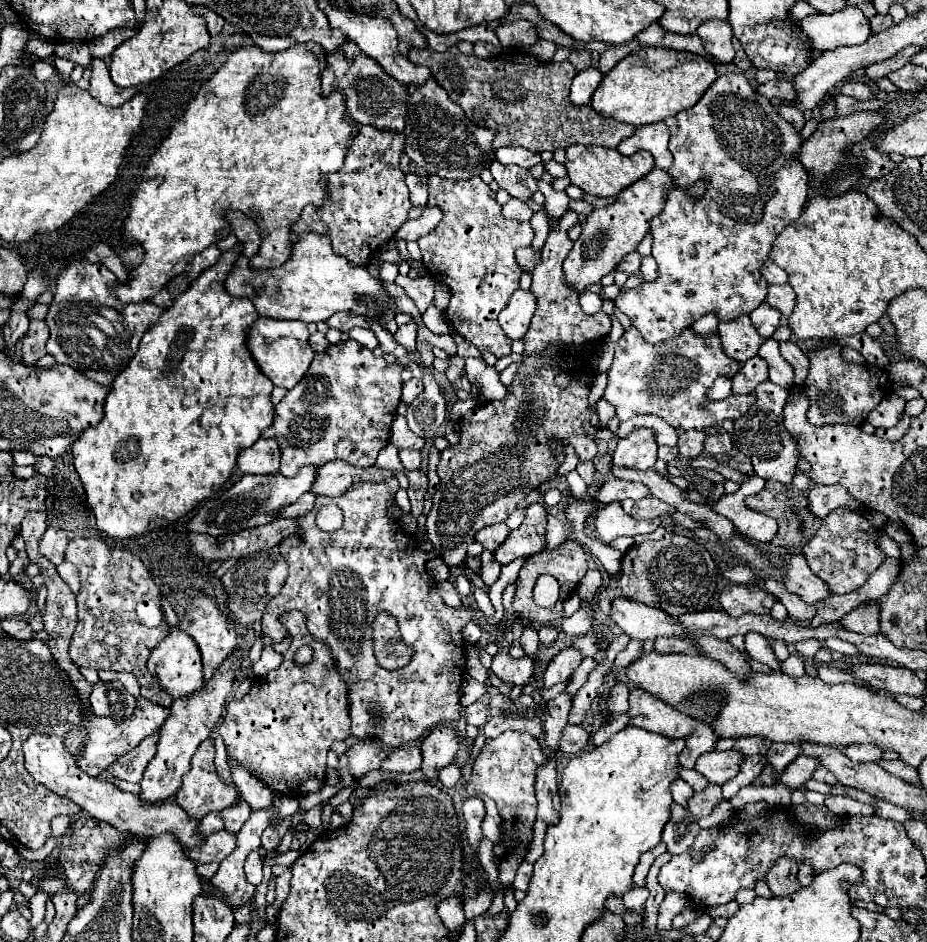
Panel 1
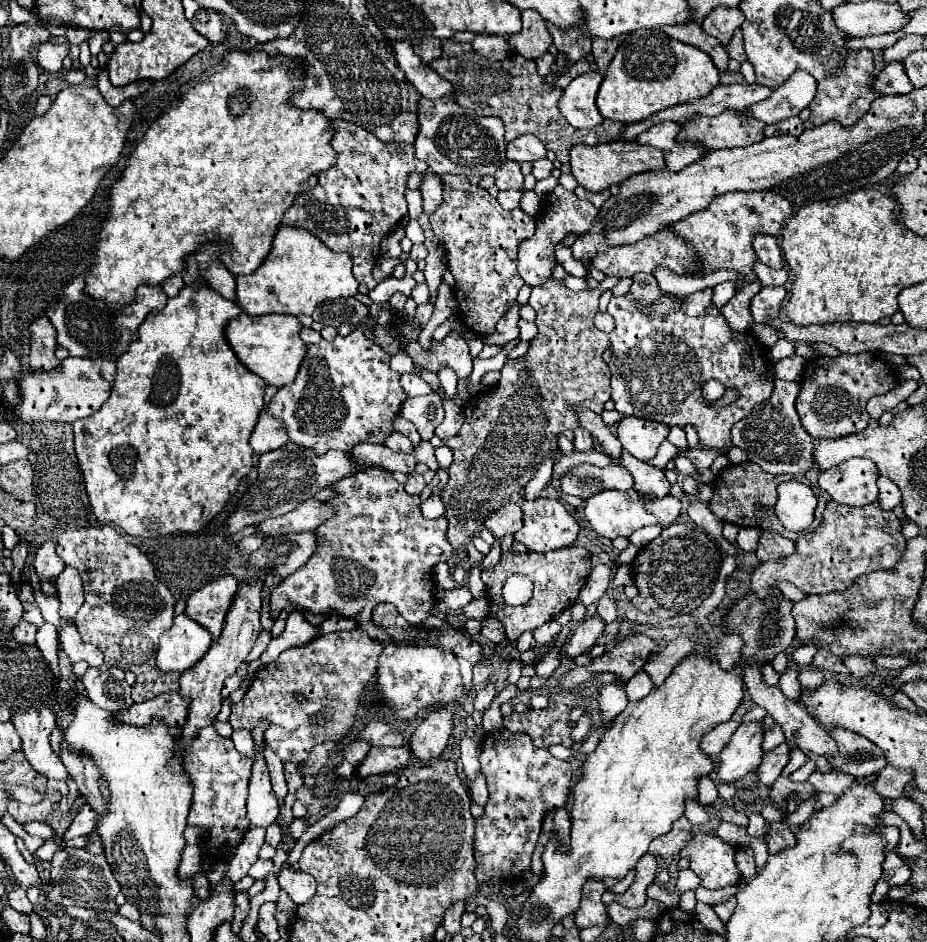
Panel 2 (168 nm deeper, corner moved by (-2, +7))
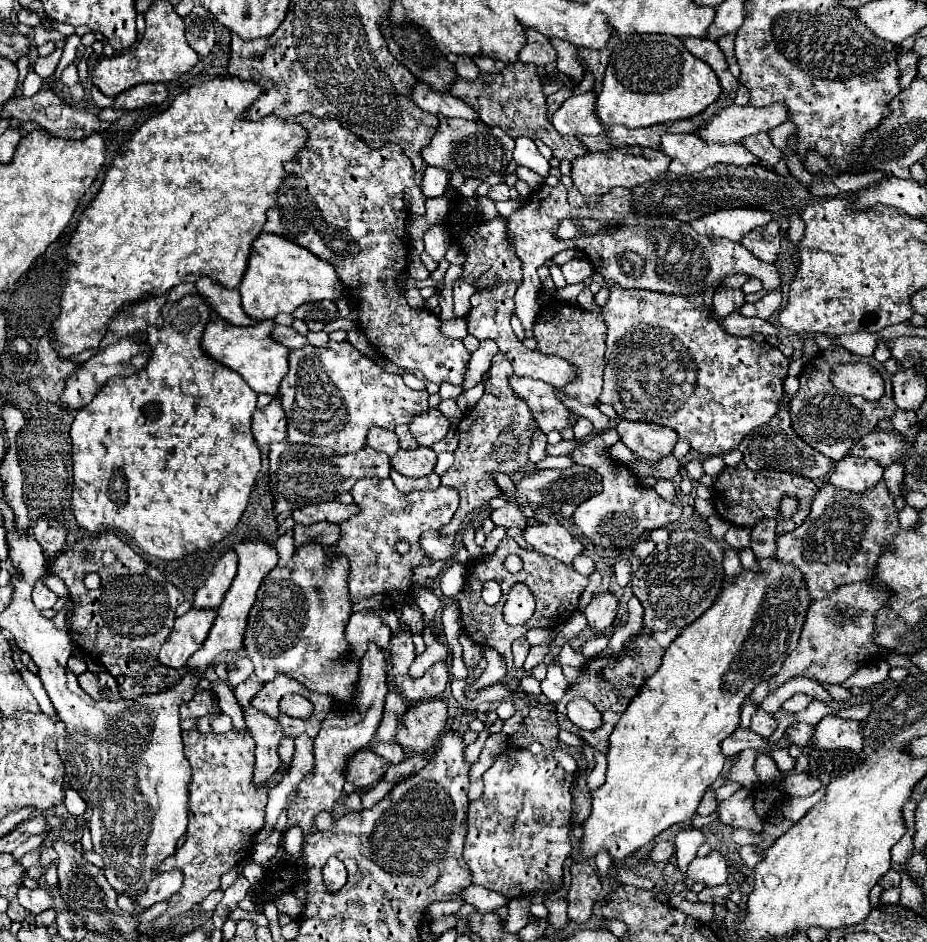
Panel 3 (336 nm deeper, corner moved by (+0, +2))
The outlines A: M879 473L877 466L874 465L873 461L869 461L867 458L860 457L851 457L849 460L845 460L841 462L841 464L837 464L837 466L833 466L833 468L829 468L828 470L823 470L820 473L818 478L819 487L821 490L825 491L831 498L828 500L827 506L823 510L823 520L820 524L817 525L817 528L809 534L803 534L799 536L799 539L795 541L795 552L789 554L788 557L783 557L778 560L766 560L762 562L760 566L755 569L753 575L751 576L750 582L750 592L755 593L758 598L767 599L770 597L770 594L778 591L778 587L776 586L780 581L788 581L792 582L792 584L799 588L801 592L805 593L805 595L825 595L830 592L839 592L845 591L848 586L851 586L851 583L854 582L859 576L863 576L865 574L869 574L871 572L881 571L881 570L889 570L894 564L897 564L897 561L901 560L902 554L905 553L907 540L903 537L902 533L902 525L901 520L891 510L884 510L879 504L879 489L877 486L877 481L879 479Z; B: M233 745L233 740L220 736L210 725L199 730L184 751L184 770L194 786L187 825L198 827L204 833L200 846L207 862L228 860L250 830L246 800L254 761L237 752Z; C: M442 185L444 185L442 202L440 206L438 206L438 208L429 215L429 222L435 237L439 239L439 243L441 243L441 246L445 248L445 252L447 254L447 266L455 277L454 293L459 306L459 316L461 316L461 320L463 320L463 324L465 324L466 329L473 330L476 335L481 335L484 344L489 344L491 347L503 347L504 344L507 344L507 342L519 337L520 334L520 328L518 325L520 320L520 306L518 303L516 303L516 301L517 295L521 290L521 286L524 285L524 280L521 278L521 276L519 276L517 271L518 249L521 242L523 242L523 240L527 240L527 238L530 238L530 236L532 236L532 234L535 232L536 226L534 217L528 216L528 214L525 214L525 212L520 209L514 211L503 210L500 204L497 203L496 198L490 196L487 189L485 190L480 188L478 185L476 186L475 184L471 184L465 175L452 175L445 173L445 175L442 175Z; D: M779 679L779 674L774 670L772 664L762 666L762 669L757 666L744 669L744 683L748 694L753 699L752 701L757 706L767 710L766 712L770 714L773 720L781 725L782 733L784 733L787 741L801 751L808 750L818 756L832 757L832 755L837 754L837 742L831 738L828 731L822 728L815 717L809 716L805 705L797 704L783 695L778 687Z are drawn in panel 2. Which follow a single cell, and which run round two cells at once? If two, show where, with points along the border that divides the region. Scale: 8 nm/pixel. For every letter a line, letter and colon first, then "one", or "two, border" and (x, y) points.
A: two, border (831, 499), (848, 505), (863, 505), (874, 500), (877, 501)
B: one
C: two, border (515, 303), (496, 322), (492, 332), (482, 337)
D: two, border (760, 669), (761, 679), (765, 683), (777, 685)

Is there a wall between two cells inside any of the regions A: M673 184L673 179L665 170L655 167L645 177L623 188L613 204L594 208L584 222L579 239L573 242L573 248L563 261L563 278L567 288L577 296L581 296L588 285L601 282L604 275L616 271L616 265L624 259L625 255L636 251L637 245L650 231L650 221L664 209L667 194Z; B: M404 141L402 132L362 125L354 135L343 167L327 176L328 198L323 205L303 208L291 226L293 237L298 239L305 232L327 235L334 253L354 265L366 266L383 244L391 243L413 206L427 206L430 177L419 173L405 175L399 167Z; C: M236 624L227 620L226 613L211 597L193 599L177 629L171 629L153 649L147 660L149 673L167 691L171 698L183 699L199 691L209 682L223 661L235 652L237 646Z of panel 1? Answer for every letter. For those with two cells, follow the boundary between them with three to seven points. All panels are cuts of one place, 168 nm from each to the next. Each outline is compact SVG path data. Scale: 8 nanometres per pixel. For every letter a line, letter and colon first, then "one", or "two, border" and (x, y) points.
A: one
B: two, border (406, 175), (405, 183), (413, 205)
C: two, border (177, 629), (185, 632), (196, 645), (201, 656), (204, 681)

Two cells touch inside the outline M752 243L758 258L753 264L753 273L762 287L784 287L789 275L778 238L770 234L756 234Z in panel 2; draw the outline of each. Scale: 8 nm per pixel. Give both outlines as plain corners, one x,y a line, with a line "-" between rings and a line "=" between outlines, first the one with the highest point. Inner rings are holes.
756,234
753,237
753,250
757,258
773,269
784,269
785,263
777,237
770,234
=
759,259
753,264
753,273
760,280
762,287
785,286
789,278
788,269
769,268

